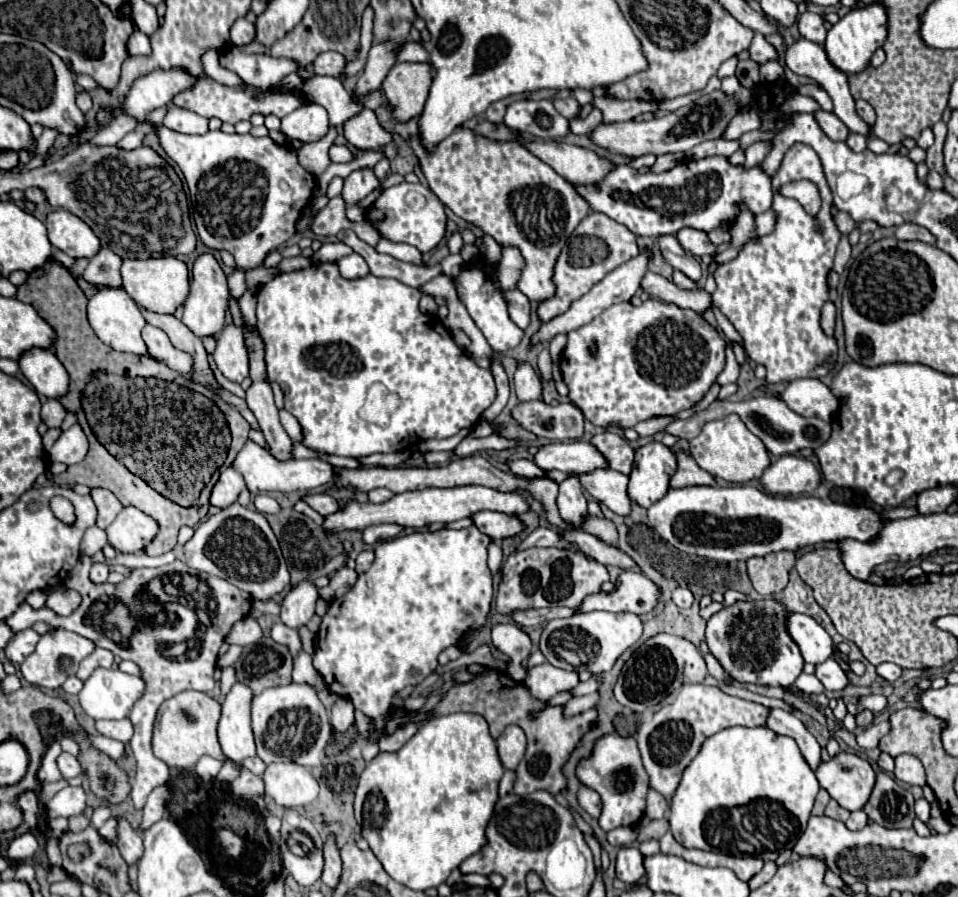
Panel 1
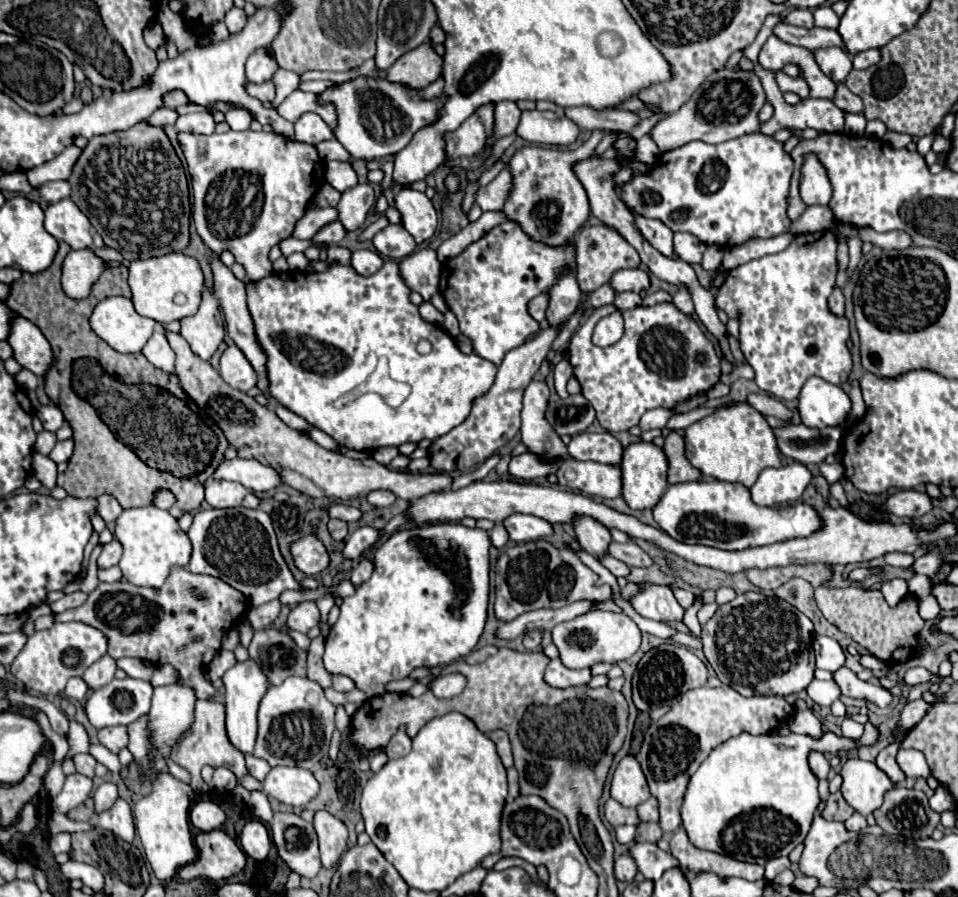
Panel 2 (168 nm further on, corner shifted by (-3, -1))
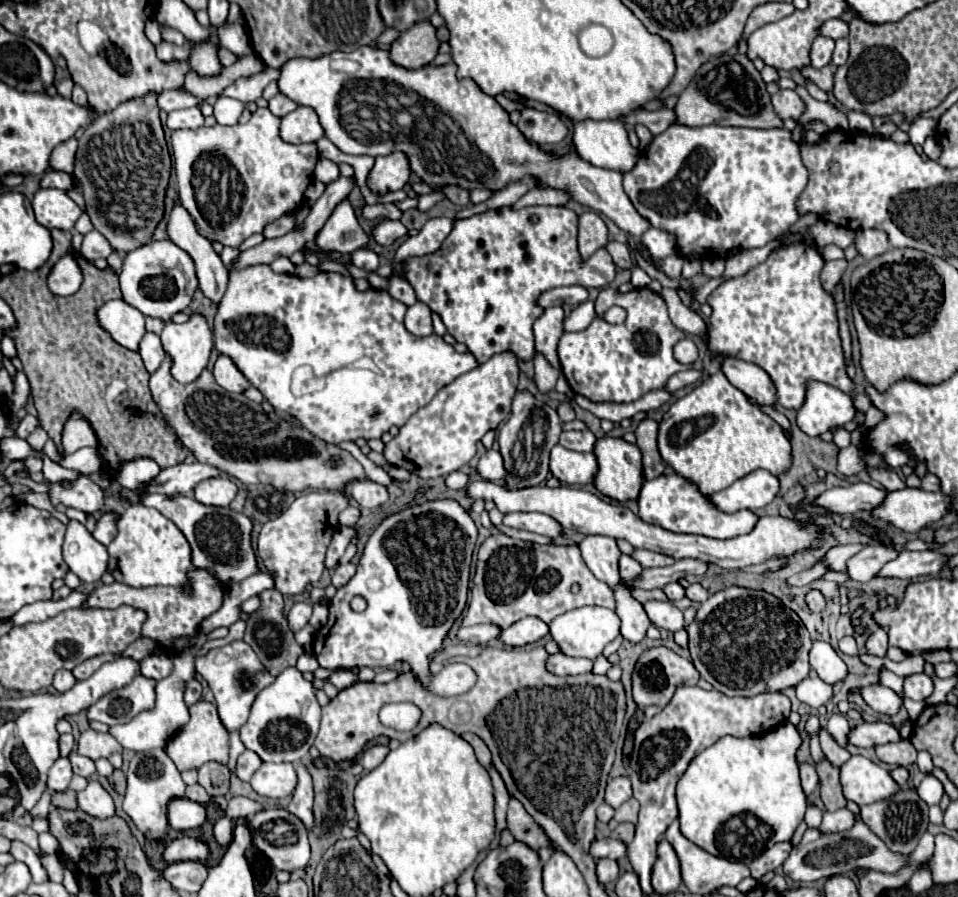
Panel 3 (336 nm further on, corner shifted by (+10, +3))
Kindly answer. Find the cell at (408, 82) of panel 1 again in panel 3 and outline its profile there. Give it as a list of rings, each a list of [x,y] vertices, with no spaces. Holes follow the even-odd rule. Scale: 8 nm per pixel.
[[[430,22],[416,24],[402,32],[390,46],[390,58],[396,66],[406,70],[418,70],[430,64],[438,54],[436,30]]]

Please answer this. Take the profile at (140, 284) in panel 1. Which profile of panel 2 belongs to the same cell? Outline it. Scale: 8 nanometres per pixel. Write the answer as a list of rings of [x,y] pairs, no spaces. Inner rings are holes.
[[[171,252],[149,260],[133,260],[129,266],[129,286],[133,292],[135,310],[141,316],[153,318],[161,324],[193,316],[201,304],[201,294],[205,288],[199,262],[183,252]]]

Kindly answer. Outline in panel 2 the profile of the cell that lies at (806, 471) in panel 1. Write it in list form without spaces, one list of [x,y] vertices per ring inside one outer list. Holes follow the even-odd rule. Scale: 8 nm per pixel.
[[[793,462],[781,468],[765,468],[749,492],[757,506],[779,506],[795,502],[809,482],[811,472],[801,462]]]

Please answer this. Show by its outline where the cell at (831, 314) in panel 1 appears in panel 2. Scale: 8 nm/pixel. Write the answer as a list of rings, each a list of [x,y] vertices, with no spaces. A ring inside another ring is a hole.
[[[833,288],[833,294],[829,296],[829,308],[837,314],[837,316],[841,316],[843,312],[845,312],[845,300],[843,300],[843,292],[841,292],[841,288]]]

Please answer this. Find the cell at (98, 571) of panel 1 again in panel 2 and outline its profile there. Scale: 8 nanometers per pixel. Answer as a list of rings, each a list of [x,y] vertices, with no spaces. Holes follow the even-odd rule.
[[[113,538],[109,544],[103,546],[103,552],[101,552],[99,560],[97,560],[97,566],[99,566],[99,568],[111,568],[111,566],[119,564],[121,554],[123,554],[123,546],[121,546],[119,540]]]

